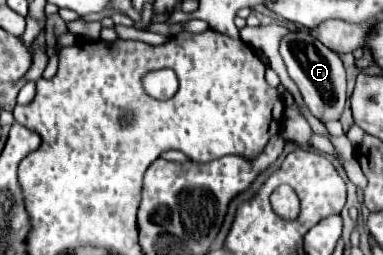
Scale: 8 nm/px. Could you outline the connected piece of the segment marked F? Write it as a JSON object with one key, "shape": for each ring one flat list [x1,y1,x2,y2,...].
{"shape":[[294,31,280,39,280,55,288,67,290,79,298,85,308,111,322,123,338,121,346,105,346,73,338,53,330,51,308,33]]}

